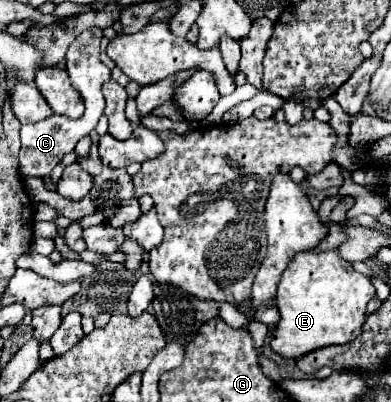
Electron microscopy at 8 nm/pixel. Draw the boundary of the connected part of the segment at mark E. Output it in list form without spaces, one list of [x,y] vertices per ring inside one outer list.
[[[335,250],[299,252],[285,268],[277,284],[277,308],[281,320],[273,330],[271,348],[285,358],[299,358],[331,344],[347,344],[361,334],[365,306],[375,298],[369,276],[353,270]]]

